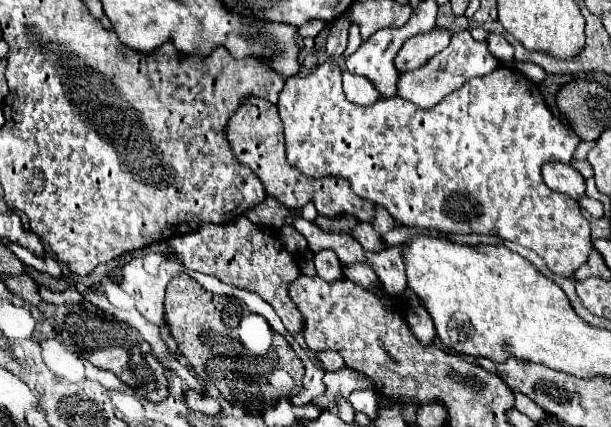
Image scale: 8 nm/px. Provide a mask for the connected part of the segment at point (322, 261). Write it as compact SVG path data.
M332 250L316 252L314 254L314 266L316 266L316 274L328 282L342 278L342 264L338 262L338 258Z

